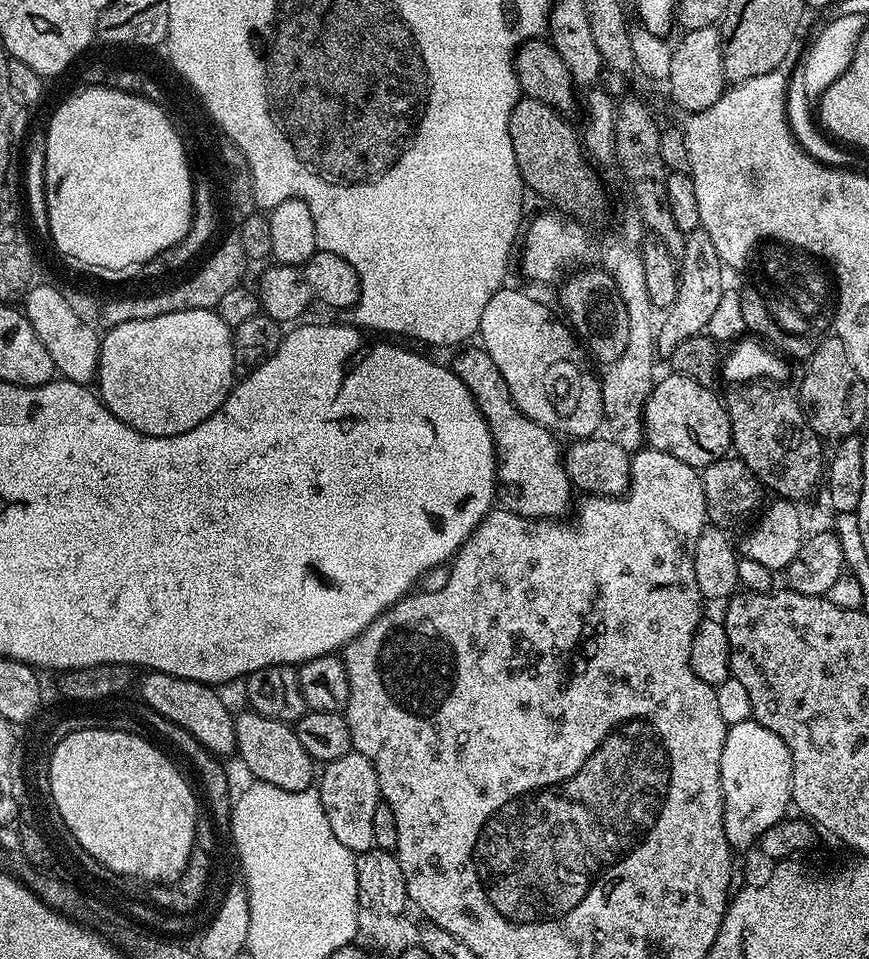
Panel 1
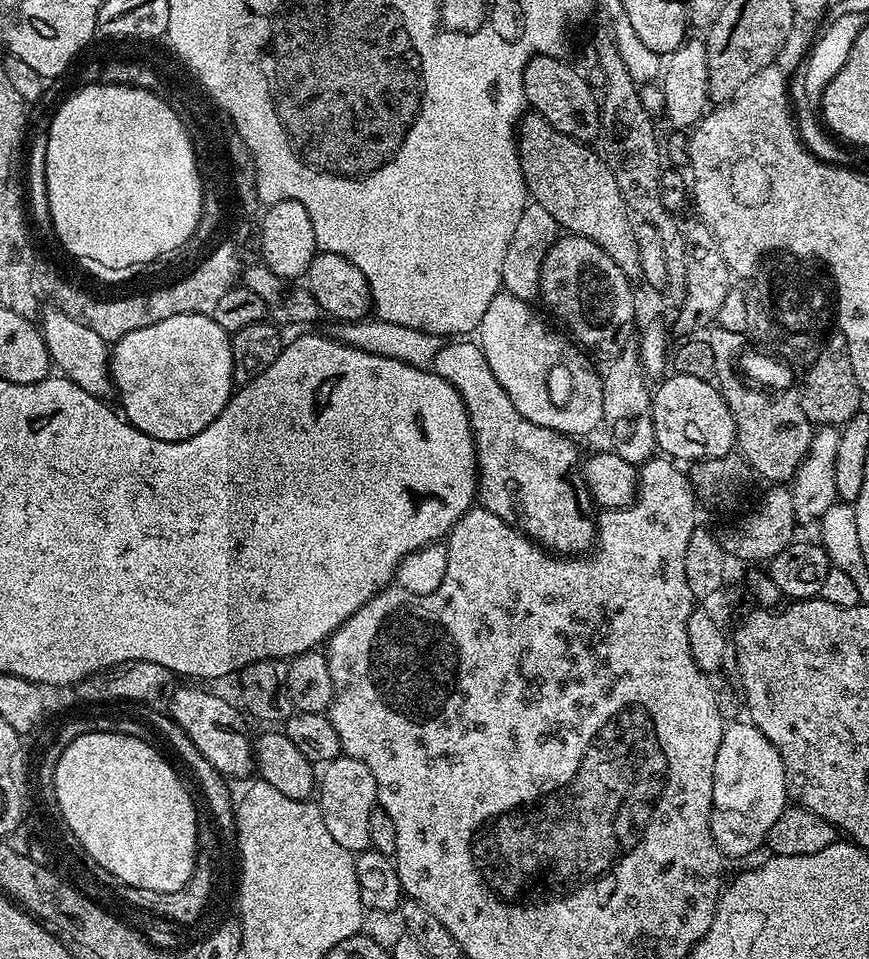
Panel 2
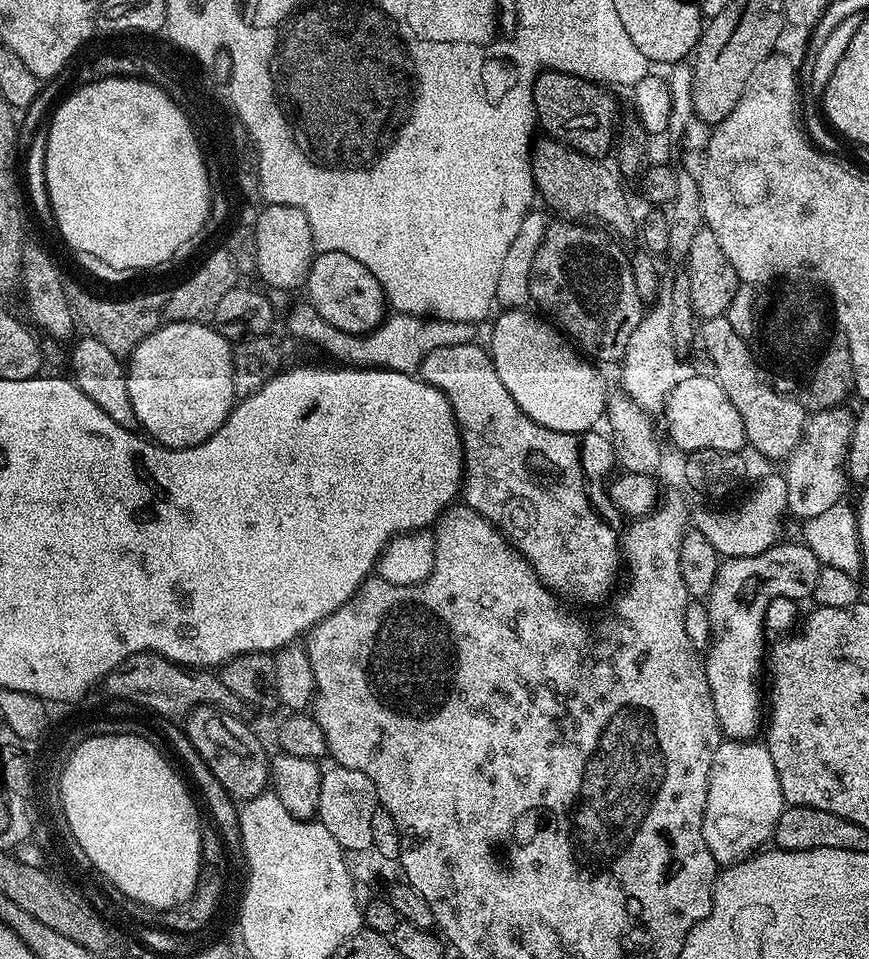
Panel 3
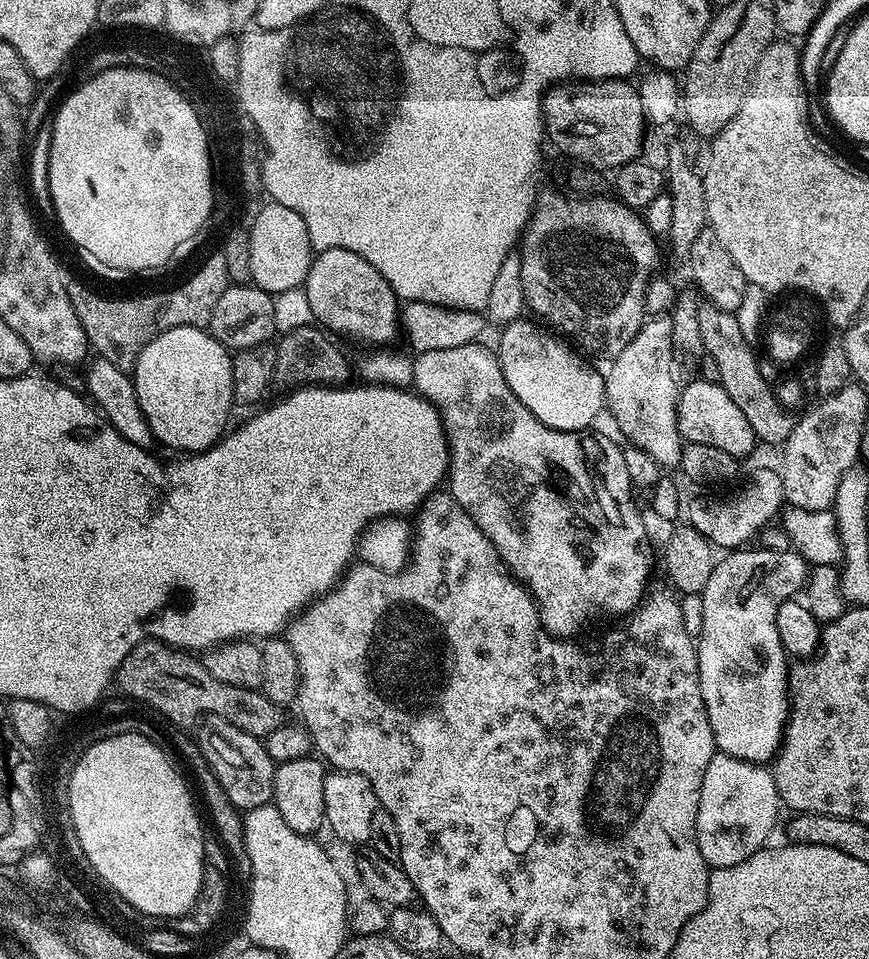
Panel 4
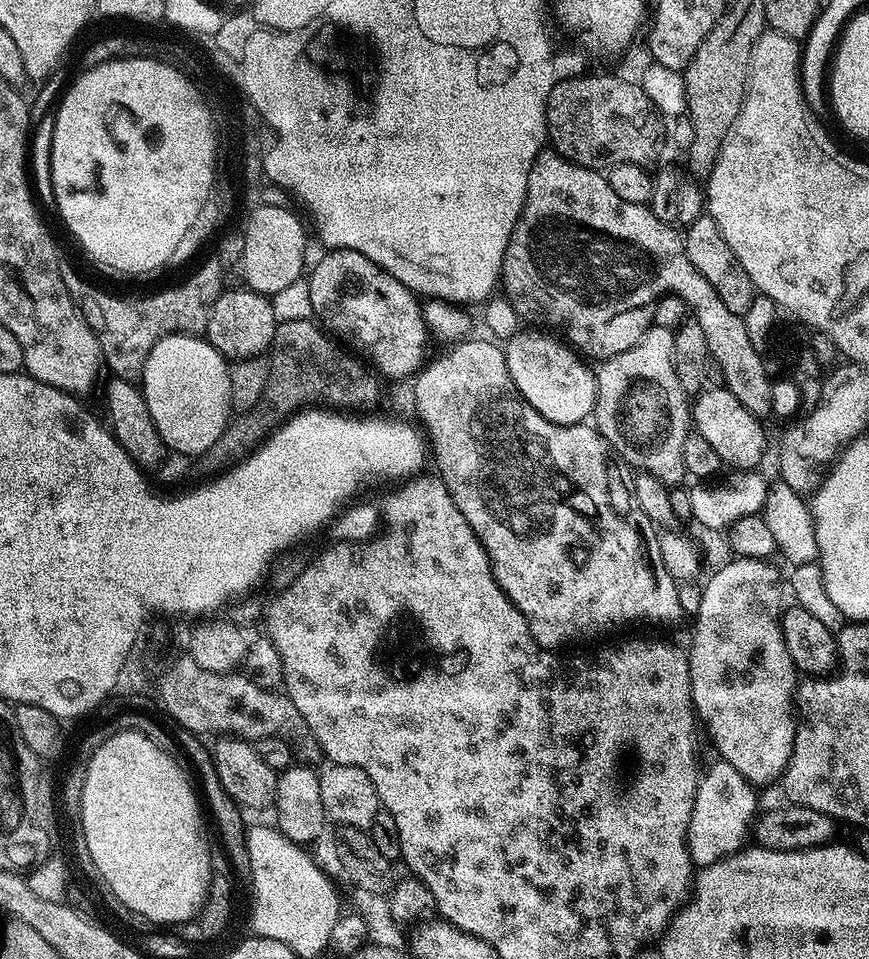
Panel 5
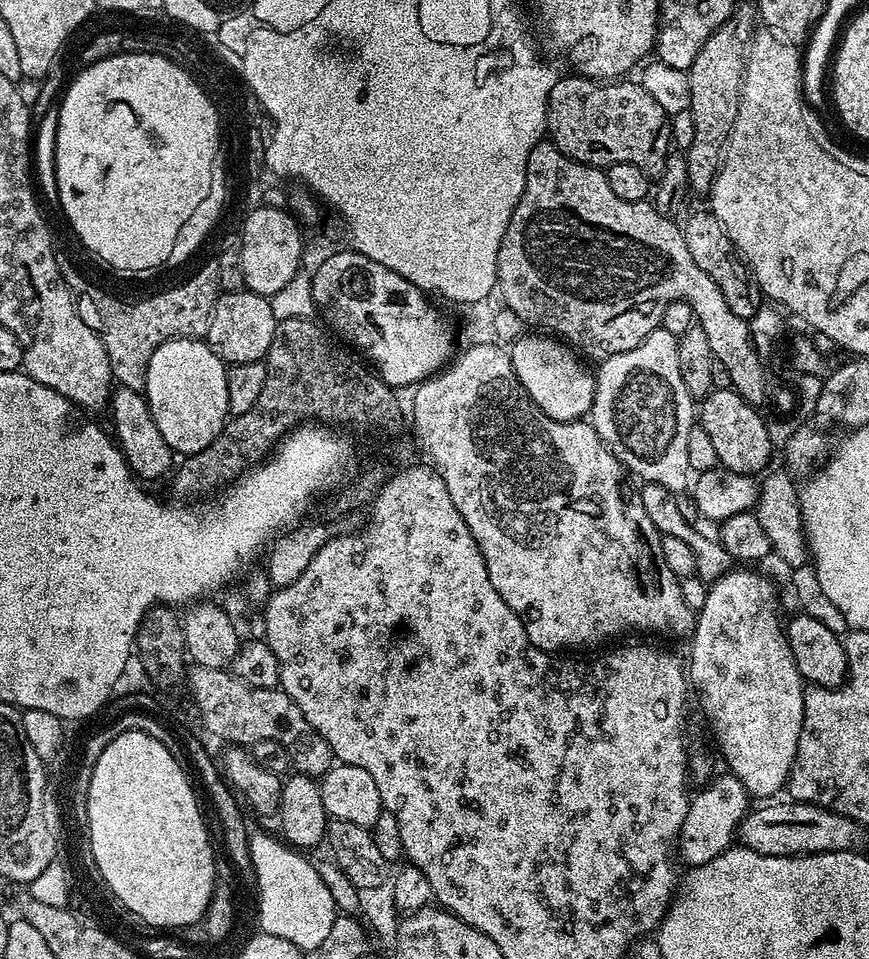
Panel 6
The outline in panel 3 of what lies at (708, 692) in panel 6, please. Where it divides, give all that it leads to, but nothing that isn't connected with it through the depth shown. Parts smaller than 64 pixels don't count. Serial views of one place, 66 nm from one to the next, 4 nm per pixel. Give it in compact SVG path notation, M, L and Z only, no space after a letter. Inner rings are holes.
M778 542L770 550L762 550L762 554L754 554L753 556L743 556L742 558L728 558L723 561L716 575L716 581L712 587L712 593L706 597L708 613L710 614L710 626L712 627L712 642L706 649L706 655L703 657L702 663L706 670L706 678L710 682L710 694L714 698L714 710L718 714L718 722L720 723L721 733L730 740L750 740L757 734L756 731L761 731L762 721L766 716L766 696L760 693L760 676L762 680L762 669L766 664L766 643L764 644L764 636L766 637L766 629L764 627L764 615L766 608L770 606L770 602L774 598L790 598L797 602L807 601L812 595L814 586L818 586L818 574L821 570L819 558L814 554L814 550L810 550L808 545L803 542L797 544L784 544Z

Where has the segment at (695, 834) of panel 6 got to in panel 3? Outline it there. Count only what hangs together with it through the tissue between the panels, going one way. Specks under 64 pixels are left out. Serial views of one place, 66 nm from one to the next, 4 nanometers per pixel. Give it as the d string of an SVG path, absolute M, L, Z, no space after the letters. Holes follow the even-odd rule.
M721 739L710 766L702 838L706 838L706 846L710 846L710 854L714 854L720 866L740 864L757 855L767 845L764 843L773 839L776 824L786 807L768 745L756 743L755 739Z

